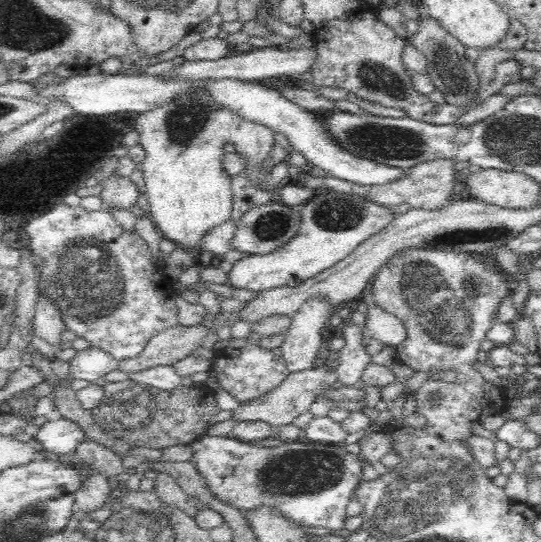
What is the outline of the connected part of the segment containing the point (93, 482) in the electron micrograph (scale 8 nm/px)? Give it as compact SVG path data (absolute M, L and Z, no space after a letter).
M97 472L91 473L83 483L82 489L77 492L74 510L93 513L108 504L108 498L112 491L113 488L110 487L108 479L104 475Z

